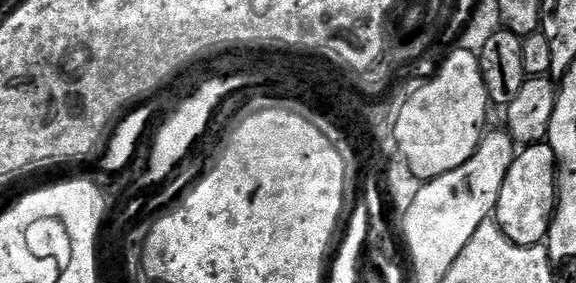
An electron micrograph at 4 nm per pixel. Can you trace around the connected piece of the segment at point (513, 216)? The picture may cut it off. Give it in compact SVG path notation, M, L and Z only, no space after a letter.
M547 141L538 142L535 146L523 147L510 164L498 204L494 221L500 231L510 241L519 246L538 246L548 237L552 226L552 215L556 213L556 157Z

